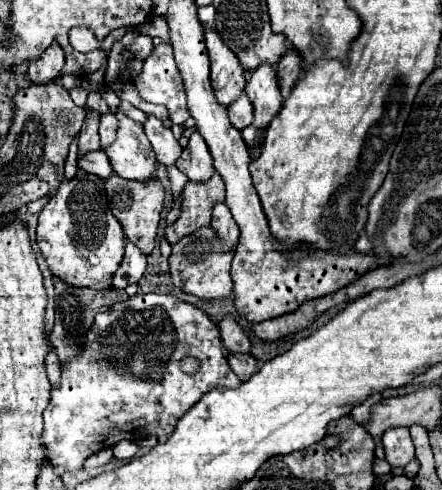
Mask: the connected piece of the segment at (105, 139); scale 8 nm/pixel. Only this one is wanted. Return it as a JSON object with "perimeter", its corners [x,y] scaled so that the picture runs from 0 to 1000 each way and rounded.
{"perimeter":[[[256,229],[229,237],[229,253],[224,253],[224,278],[229,278],[229,306],[251,298],[260,286],[260,269],[265,269],[265,241],[256,237]]]}

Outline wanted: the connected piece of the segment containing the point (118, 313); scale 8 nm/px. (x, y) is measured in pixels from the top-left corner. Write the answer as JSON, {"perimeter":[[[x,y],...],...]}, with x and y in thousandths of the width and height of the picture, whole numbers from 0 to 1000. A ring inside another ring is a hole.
{"perimeter":[[[310,600],[287,616],[260,620],[247,637],[224,637],[215,645],[215,665],[219,698],[188,710],[179,731],[143,747],[138,784],[115,800],[115,820],[97,841],[102,878],[93,898],[111,922],[111,947],[124,955],[170,963],[188,955],[188,943],[206,927],[256,914],[274,898],[310,902],[333,890],[391,886],[400,861],[455,816],[459,804],[486,792],[536,792],[545,784],[505,722],[491,661],[464,633],[387,600]],[[423,722],[441,727],[455,743],[450,759],[437,767],[414,763],[405,751],[410,731]]]}

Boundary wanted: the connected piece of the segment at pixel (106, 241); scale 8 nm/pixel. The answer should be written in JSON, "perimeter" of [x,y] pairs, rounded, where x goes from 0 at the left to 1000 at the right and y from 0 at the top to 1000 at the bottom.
{"perimeter":[[[188,347],[165,367],[143,367],[129,400],[88,437],[84,498],[120,563],[174,588],[251,588],[256,563],[278,531],[283,482],[274,457],[242,424],[233,367]]]}

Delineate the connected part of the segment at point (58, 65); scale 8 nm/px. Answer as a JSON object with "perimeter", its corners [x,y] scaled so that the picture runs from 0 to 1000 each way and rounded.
{"perimeter":[[[120,86],[97,110],[93,118],[84,118],[79,127],[66,131],[66,159],[75,163],[75,171],[106,171],[120,159],[133,155],[138,139],[147,135],[147,110],[138,102],[138,94],[129,86]]]}

